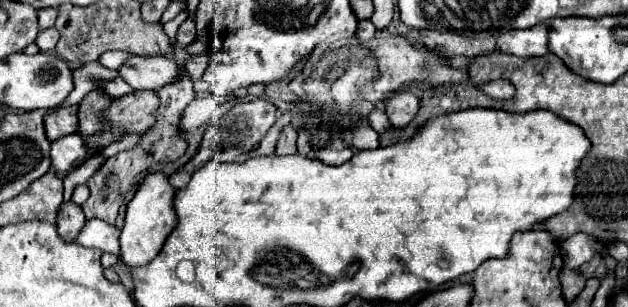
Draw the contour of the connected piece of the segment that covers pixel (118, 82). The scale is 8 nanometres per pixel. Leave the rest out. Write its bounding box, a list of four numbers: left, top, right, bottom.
[102,77,134,97]

